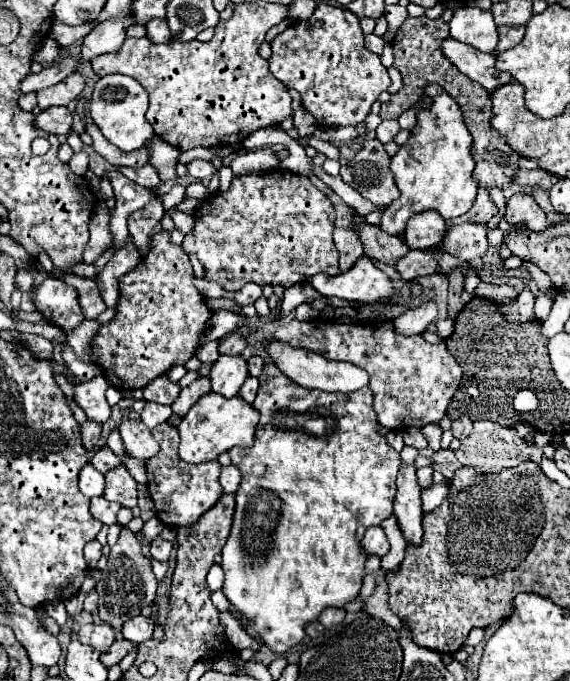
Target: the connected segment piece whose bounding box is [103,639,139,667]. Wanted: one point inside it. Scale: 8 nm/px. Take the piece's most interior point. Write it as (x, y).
(119, 648)

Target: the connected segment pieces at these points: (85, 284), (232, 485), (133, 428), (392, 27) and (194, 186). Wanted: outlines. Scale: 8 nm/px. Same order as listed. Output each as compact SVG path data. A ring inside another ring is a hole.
M67 273L59 279L77 289L79 305L81 305L81 311L83 311L85 319L97 319L107 309L107 305L99 297L95 279L83 279L83 277L77 277L77 275L71 275L71 273Z
M231 463L221 469L221 487L223 493L235 493L241 483L241 471Z
M123 419L119 425L123 445L131 457L149 459L159 451L159 443L153 439L151 431L141 421Z
M387 5L385 7L385 17L387 17L387 23L389 23L389 29L387 29L387 33L383 37L385 37L385 41L393 41L395 33L399 31L399 27L409 17L407 15L407 9L401 7L401 5Z
M193 181L193 183L189 183L185 187L185 195L195 197L195 199L205 199L209 195L209 189L201 181Z

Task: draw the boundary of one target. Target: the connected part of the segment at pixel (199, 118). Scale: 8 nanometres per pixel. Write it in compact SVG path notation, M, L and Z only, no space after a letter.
M263 1L239 3L231 19L227 21L221 19L217 23L215 35L207 43L193 39L189 43L169 41L163 45L155 45L147 41L147 37L125 39L119 51L97 57L95 61L91 61L91 67L99 77L105 77L109 73L121 73L137 79L149 93L147 121L153 125L155 135L171 143L173 147L187 151L193 147L217 147L217 145L223 147L223 145L241 143L255 129L279 125L283 119L293 115L291 95L287 93L287 87L279 79L275 79L275 75L267 69L269 63L259 55L259 45L265 41L265 33L273 25L281 23L287 17L287 13L289 13L287 5L263 3Z

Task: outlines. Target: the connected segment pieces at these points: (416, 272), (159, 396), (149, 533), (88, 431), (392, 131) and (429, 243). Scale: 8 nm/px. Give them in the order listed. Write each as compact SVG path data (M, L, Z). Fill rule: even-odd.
M435 247L435 251L409 251L407 257L403 257L395 267L405 281L411 281L421 275L431 275L439 269L437 255L441 253L445 253L441 247Z
M167 375L157 377L155 381L151 381L145 389L143 389L143 399L145 401L155 401L161 405L173 405L173 401L179 397L181 387L179 383L169 381Z
M153 517L153 519L149 519L147 523L145 523L145 527L143 527L143 533L145 533L145 537L149 539L149 541L153 541L155 537L157 537L157 533L161 533L161 529L163 529L165 525L157 519L157 517Z
M87 419L87 421L81 425L81 437L83 437L83 447L85 447L87 451L91 451L91 449L97 445L99 437L101 437L101 423Z
M391 119L391 121L383 121L379 127L377 127L377 139L381 141L381 143L389 143L389 141L393 141L393 137L397 135L401 131L401 127L399 127L399 123L395 121L395 119Z
M427 211L419 213L419 217L413 217L407 223L405 229L405 241L411 249L431 249L443 241L447 233L447 223L439 213Z

